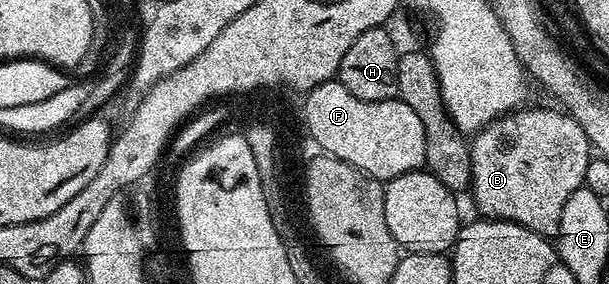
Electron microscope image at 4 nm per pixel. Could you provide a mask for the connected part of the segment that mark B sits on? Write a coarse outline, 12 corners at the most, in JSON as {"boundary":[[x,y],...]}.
{"boundary":[[531,106],[474,132],[482,218],[559,234],[593,148]]}

